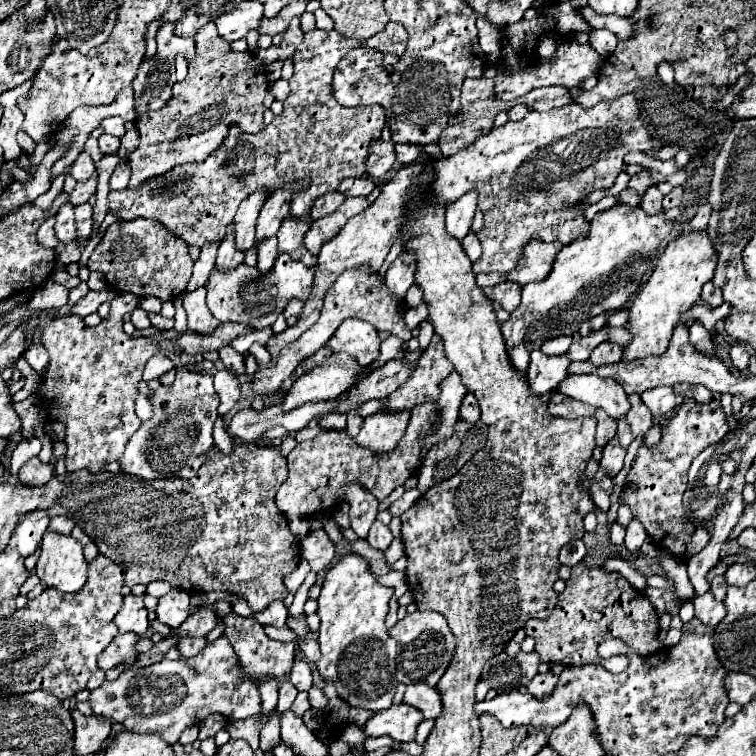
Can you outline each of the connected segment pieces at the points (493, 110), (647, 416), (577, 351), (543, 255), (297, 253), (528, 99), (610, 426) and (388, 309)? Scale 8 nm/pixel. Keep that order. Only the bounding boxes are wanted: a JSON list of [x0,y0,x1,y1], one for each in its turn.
[[438,78,514,156],[626,394,652,438],[566,330,608,362],[506,240,562,286],[276,218,316,266],[518,86,572,112],[596,410,616,448],[250,268,412,396]]

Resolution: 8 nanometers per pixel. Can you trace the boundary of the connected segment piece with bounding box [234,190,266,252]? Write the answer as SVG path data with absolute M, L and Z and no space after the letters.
M256 190L256 194L250 194L238 208L234 216L234 240L236 248L240 252L246 252L254 246L254 226L256 226L256 214L260 212L260 206L264 204L264 190Z

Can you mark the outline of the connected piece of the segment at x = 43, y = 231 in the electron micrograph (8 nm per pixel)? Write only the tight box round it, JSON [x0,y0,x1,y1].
[38,216,58,248]

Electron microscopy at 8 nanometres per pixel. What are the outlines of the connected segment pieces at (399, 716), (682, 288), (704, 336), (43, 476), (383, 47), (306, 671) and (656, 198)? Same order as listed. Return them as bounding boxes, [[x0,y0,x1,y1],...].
[[362,702,424,742],[622,232,716,362],[690,322,716,356],[18,456,53,486],[365,22,408,56],[290,658,312,690],[640,186,662,216]]

